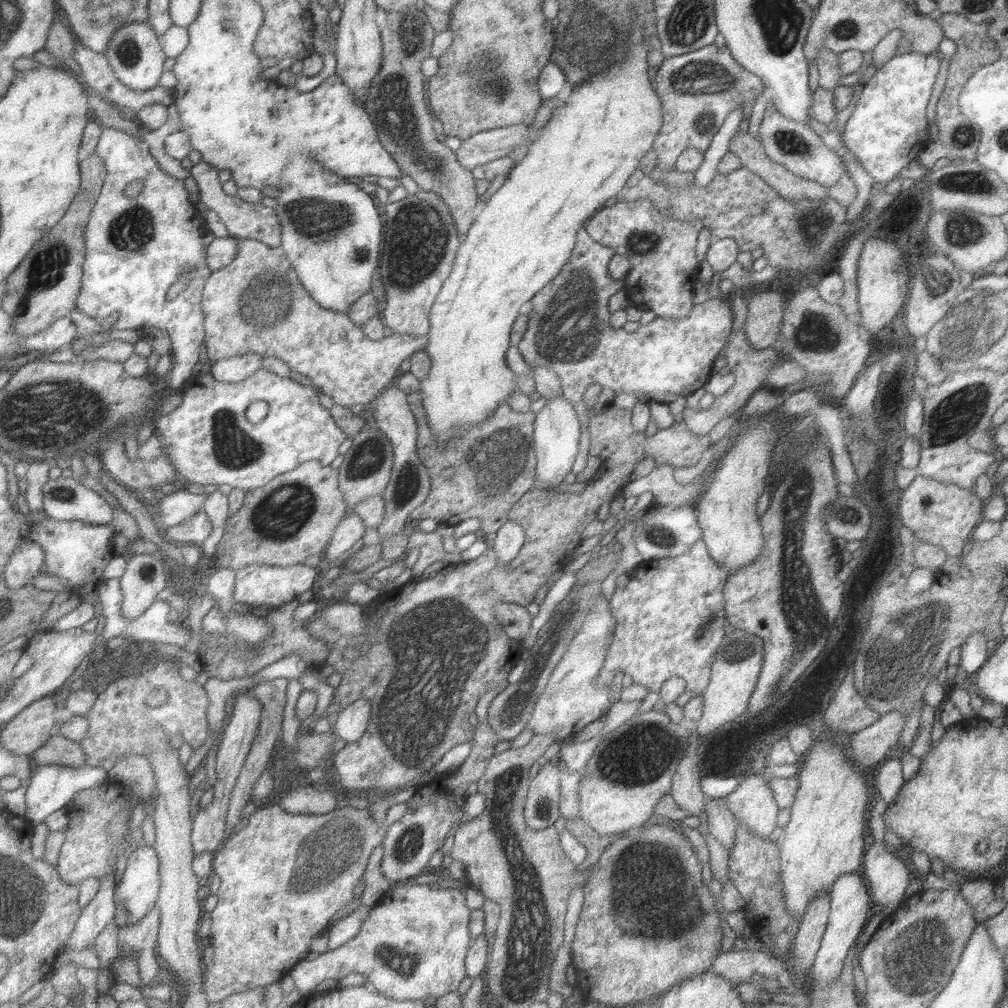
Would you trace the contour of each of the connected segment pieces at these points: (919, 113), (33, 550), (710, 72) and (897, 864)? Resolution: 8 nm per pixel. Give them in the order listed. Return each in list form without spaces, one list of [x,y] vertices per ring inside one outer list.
[[[907,52],[887,60],[861,90],[855,110],[843,126],[841,138],[875,182],[889,184],[895,180],[899,172],[921,154],[925,144],[931,142],[925,110],[937,70],[939,54]]]
[[[29,540],[15,550],[15,554],[7,566],[7,572],[5,572],[7,586],[13,592],[19,592],[21,588],[31,586],[33,580],[45,572],[45,568],[47,568],[45,546]]]
[[[715,44],[693,50],[689,54],[665,58],[665,62],[661,62],[659,70],[655,72],[653,82],[663,108],[663,128],[653,146],[657,152],[657,166],[649,176],[653,182],[665,184],[671,192],[679,192],[681,188],[687,188],[681,182],[681,174],[685,172],[673,168],[681,152],[687,148],[697,148],[701,154],[705,154],[711,138],[733,110],[741,110],[743,120],[749,120],[753,102],[759,98],[759,94],[765,92],[765,84],[759,76],[739,66],[727,46],[719,50]]]
[[[873,844],[865,852],[861,874],[869,886],[873,902],[881,908],[905,900],[905,888],[909,884],[909,872],[905,862],[893,854],[885,844]]]

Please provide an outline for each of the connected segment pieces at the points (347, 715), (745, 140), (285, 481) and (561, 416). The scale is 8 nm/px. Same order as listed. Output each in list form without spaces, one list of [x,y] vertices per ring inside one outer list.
[[[361,698],[353,706],[343,710],[335,724],[335,732],[339,734],[339,740],[345,740],[347,744],[357,742],[369,730],[371,712],[373,708],[367,698]]]
[[[735,132],[735,136],[729,142],[729,152],[733,152],[741,160],[743,168],[757,174],[763,182],[767,182],[773,190],[777,190],[777,194],[785,200],[795,202],[795,200],[805,200],[805,198],[809,200],[829,198],[829,190],[823,184],[805,180],[789,172],[783,164],[767,158],[763,144],[755,140],[749,132],[747,134]]]
[[[305,462],[297,470],[277,476],[271,484],[259,490],[247,492],[247,502],[237,516],[229,518],[227,534],[219,544],[219,552],[215,554],[211,568],[233,568],[241,572],[253,564],[267,564],[267,566],[299,566],[305,564],[309,556],[323,556],[329,550],[333,536],[337,534],[339,526],[345,520],[349,502],[345,492],[341,490],[341,470],[333,466],[323,466],[321,462]]]
[[[565,396],[547,400],[545,408],[537,414],[537,422],[535,422],[535,440],[537,440],[539,480],[541,482],[545,482],[549,486],[565,484],[563,478],[569,472],[573,472],[573,466],[581,454],[581,436],[583,436],[583,424],[581,424],[577,406]]]

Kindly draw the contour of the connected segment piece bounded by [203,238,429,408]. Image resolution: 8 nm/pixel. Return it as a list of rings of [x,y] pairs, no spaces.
[[[253,238],[239,240],[239,256],[233,264],[213,272],[209,284],[205,288],[205,330],[207,330],[207,350],[209,362],[215,364],[223,358],[235,356],[251,356],[259,354],[265,358],[281,358],[291,366],[293,372],[311,380],[313,388],[321,390],[329,398],[333,398],[335,406],[351,408],[355,404],[363,404],[365,408],[371,406],[383,394],[395,378],[401,376],[401,364],[415,356],[417,352],[427,350],[429,334],[423,338],[411,334],[395,334],[387,336],[383,342],[375,342],[365,336],[365,330],[357,326],[349,314],[335,314],[319,306],[317,300],[309,294],[307,286],[297,272],[297,266],[287,256],[285,248],[271,248],[265,242],[257,242]]]

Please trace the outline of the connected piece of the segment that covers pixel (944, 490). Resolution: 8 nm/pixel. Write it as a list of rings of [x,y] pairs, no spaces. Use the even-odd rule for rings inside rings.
[[[915,476],[901,494],[899,518],[903,526],[911,530],[915,542],[941,546],[947,552],[947,558],[961,556],[961,550],[971,538],[975,526],[983,522],[983,502],[975,496],[975,490],[947,486],[933,478]]]

